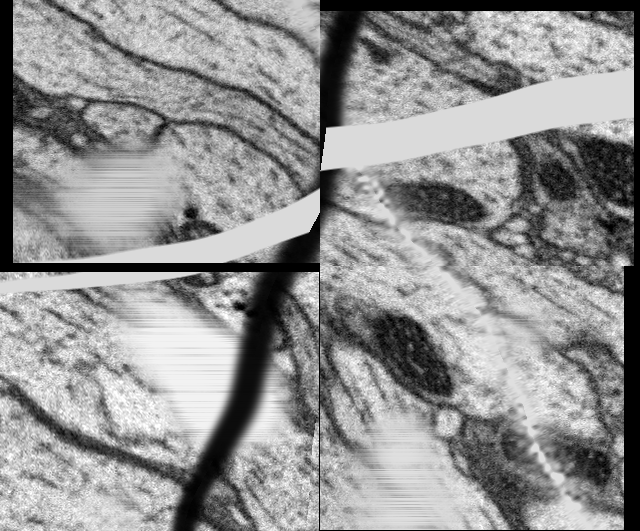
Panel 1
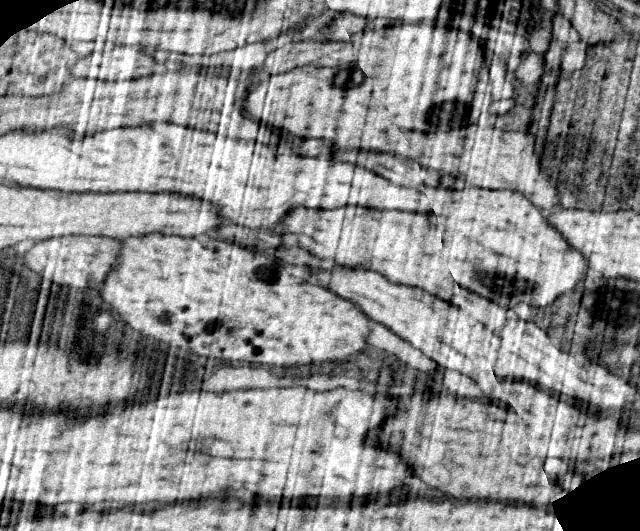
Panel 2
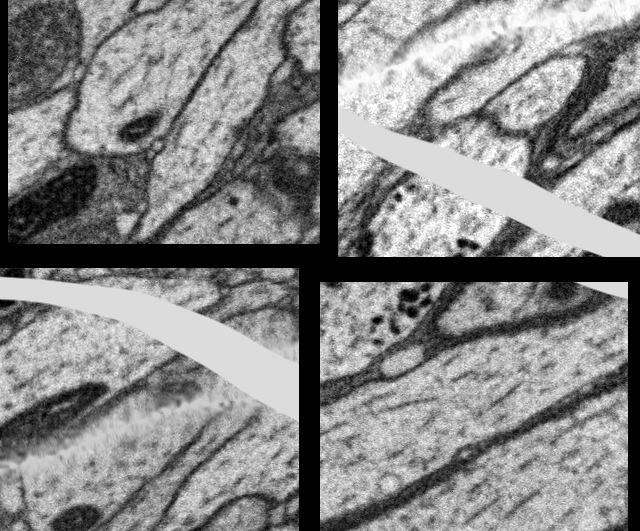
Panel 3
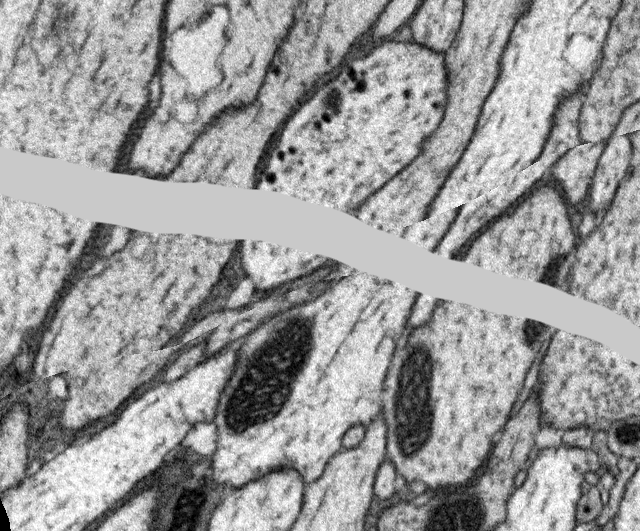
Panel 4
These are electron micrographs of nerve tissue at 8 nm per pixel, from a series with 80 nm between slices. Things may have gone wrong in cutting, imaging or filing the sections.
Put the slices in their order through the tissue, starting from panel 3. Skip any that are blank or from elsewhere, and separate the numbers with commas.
3, 2, 1, 4

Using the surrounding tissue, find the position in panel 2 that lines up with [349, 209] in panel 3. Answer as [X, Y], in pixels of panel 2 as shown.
[269, 238]

